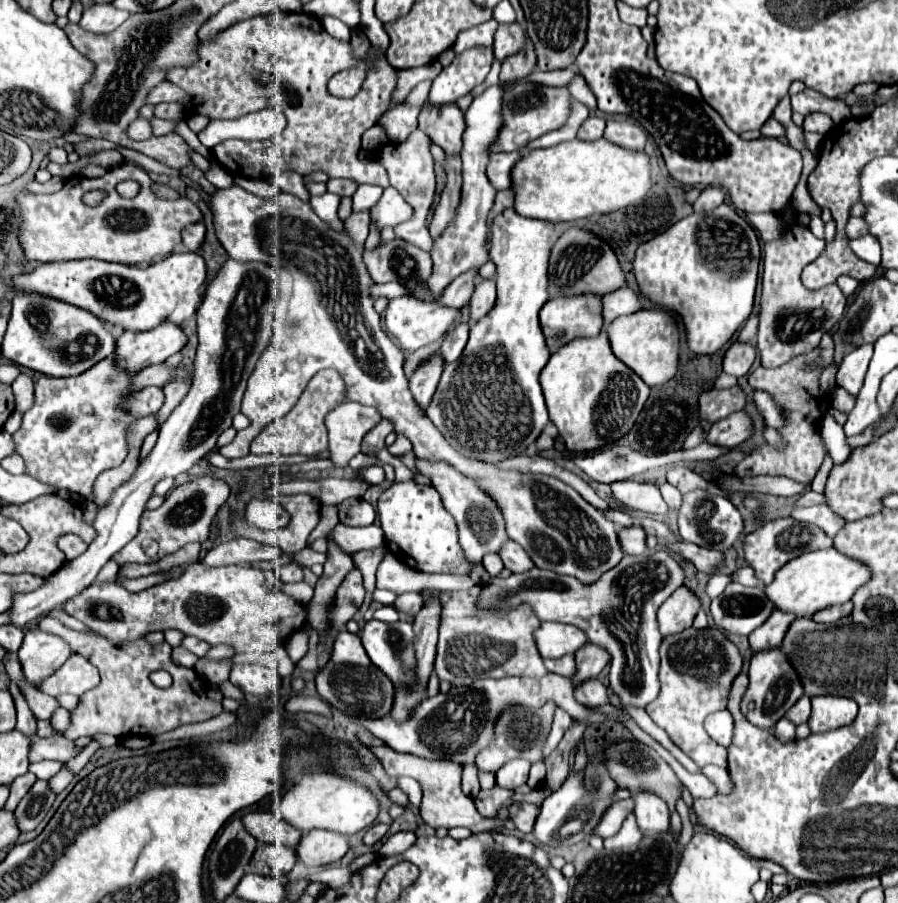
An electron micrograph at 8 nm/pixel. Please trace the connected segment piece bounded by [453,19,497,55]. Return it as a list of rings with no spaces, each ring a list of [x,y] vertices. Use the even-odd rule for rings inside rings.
[[[495,19],[485,21],[477,27],[467,29],[467,31],[461,31],[455,45],[453,45],[453,51],[459,55],[459,53],[463,53],[467,49],[473,49],[473,47],[491,47],[495,31],[497,31],[497,21]]]

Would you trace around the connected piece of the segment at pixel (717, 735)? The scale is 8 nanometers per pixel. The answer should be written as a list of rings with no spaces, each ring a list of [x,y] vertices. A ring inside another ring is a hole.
[[[727,709],[717,711],[705,719],[705,731],[715,739],[719,745],[729,747],[731,745],[731,735],[733,735],[733,717]]]

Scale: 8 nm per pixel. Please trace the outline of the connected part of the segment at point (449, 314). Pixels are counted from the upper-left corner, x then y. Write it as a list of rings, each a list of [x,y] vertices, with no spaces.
[[[395,297],[395,299],[389,299],[385,309],[385,331],[399,341],[405,353],[413,353],[419,347],[441,339],[457,319],[459,319],[457,309],[439,307],[435,301],[431,303],[431,301],[421,301],[415,297]]]

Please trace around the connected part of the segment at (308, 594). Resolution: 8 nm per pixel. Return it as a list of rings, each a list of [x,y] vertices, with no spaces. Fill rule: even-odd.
[[[279,581],[279,589],[285,591],[287,595],[291,595],[293,599],[297,599],[301,605],[307,605],[313,597],[313,589],[307,583],[283,583],[283,581]]]

